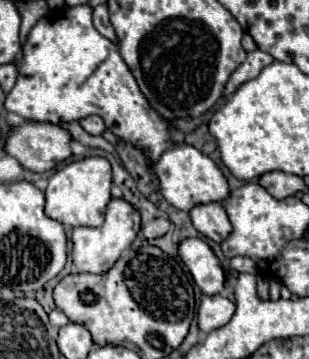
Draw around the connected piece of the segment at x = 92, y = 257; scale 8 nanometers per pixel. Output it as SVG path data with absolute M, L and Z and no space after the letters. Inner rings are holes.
M112 198L106 208L106 220L102 226L74 228L74 232L72 232L72 260L74 260L76 268L80 272L92 272L92 274L106 272L116 262L120 252L132 244L138 228L140 228L140 214L124 198Z

